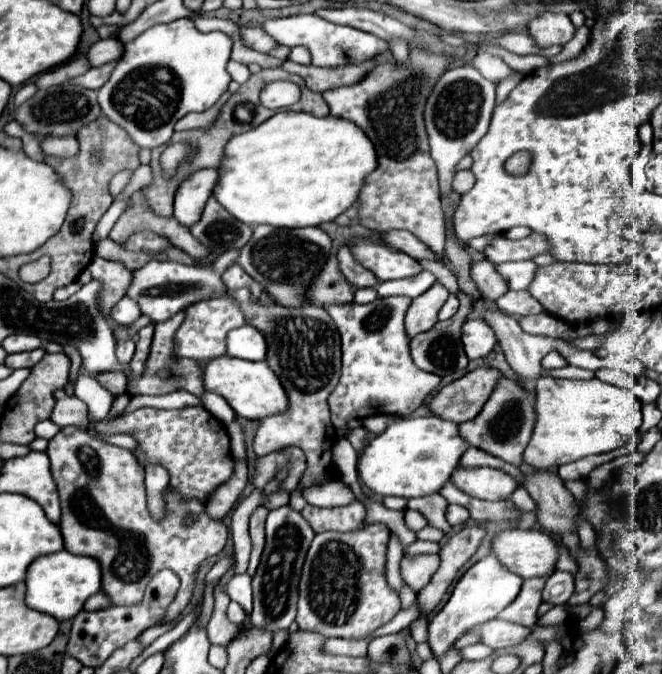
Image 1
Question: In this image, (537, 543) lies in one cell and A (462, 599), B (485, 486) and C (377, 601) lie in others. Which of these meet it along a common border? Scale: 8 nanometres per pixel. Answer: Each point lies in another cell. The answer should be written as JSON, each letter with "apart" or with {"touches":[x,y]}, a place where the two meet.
{"A":{"touches":[506,566]},"B":"apart","C":"apart"}

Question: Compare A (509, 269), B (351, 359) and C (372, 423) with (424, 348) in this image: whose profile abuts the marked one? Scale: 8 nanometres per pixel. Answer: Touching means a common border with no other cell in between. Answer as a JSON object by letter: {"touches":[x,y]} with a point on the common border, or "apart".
{"A":"apart","B":{"touches":[418,366]},"C":"apart"}

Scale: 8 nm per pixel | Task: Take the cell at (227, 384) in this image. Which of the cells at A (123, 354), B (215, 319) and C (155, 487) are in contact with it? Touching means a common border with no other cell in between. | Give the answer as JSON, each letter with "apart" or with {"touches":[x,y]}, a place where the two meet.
{"A":"apart","B":{"touches":[212,357]},"C":"apart"}

